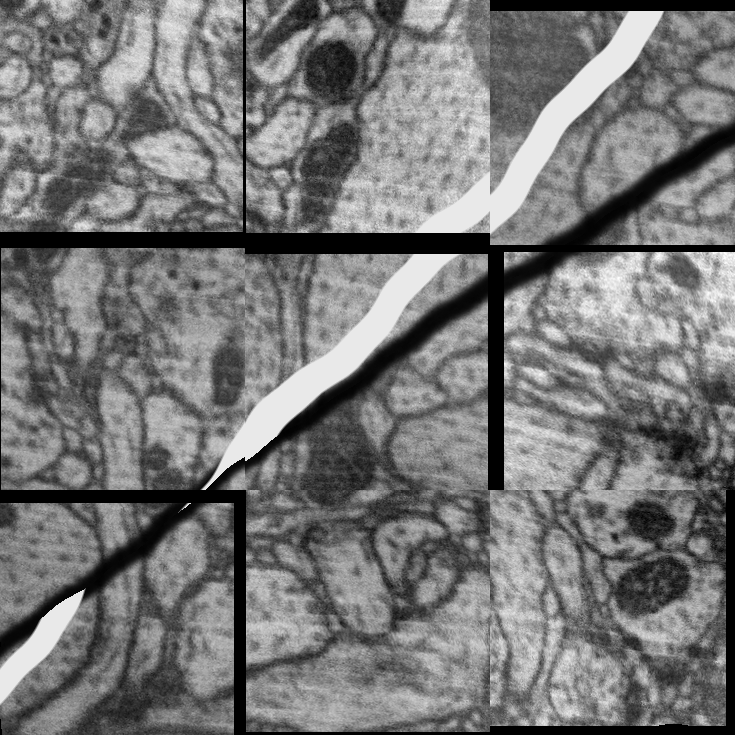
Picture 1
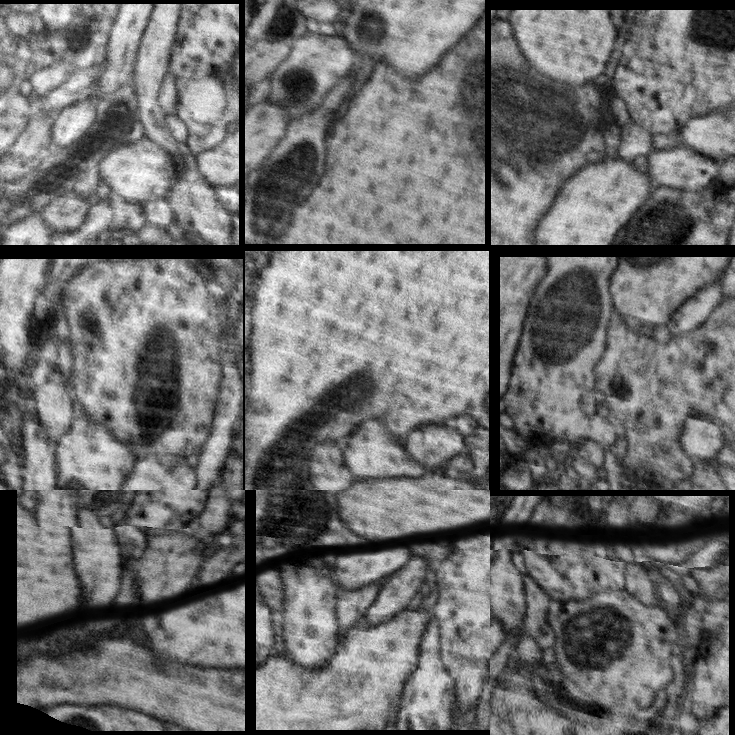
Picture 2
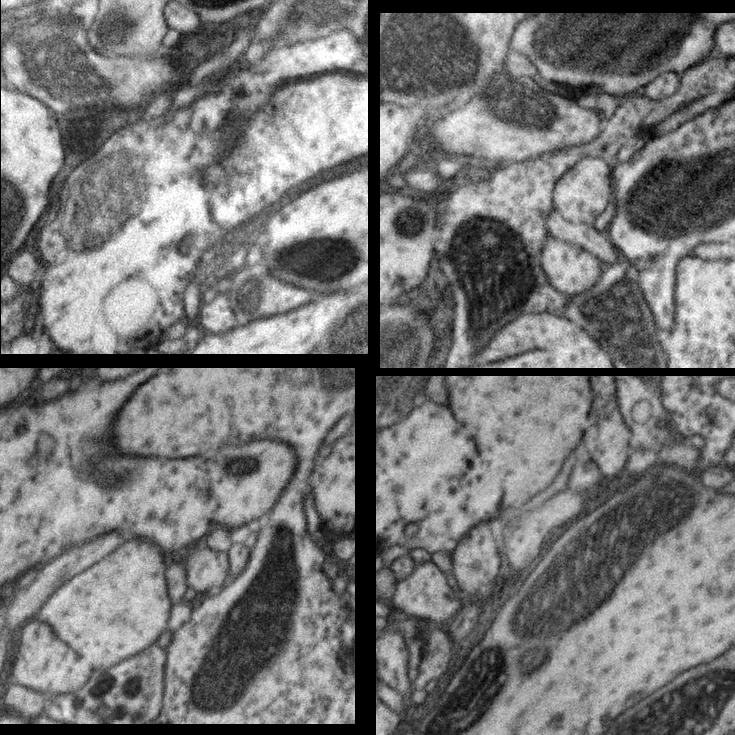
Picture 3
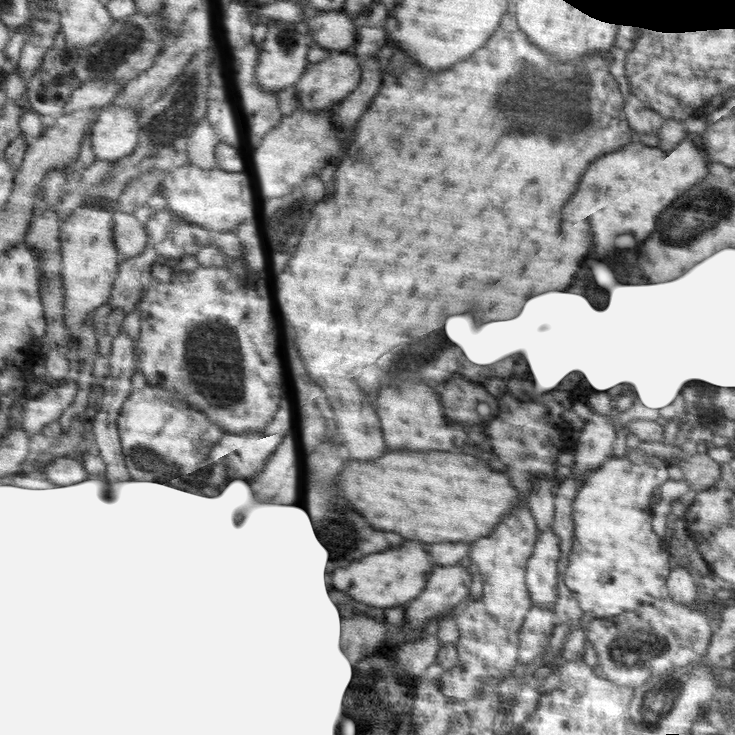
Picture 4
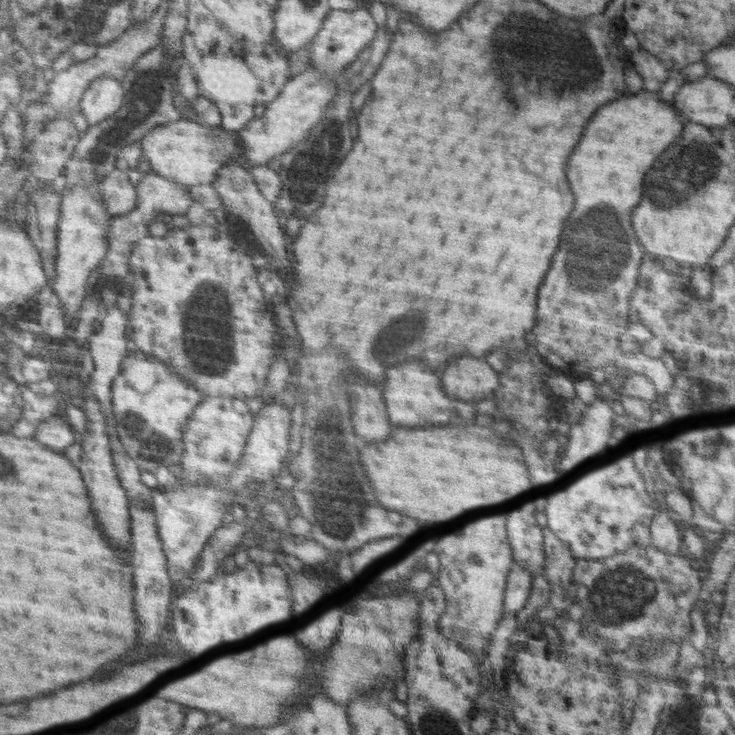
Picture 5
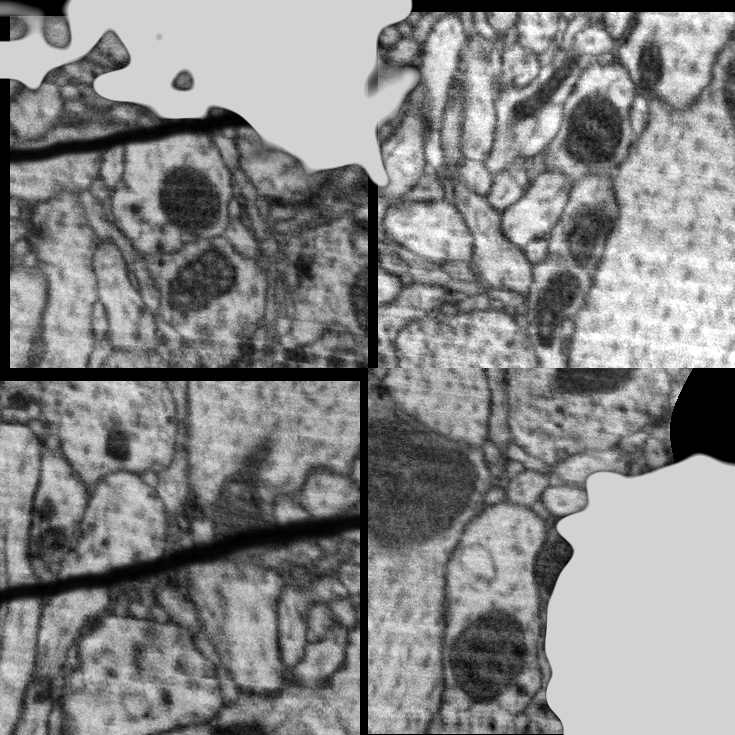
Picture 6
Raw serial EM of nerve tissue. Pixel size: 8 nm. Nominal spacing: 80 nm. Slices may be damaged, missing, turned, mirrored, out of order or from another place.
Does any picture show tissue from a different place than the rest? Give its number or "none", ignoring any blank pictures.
3

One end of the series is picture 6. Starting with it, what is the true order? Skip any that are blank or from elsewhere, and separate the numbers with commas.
6, 1, 2, 5, 4

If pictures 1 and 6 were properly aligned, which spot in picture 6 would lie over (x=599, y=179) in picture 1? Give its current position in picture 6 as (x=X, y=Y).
(x=469, y=564)

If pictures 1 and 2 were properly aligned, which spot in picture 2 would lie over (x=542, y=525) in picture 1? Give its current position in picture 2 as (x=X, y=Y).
(x=492, y=568)

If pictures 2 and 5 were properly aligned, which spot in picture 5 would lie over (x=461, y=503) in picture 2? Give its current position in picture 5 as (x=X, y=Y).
(x=494, y=464)

